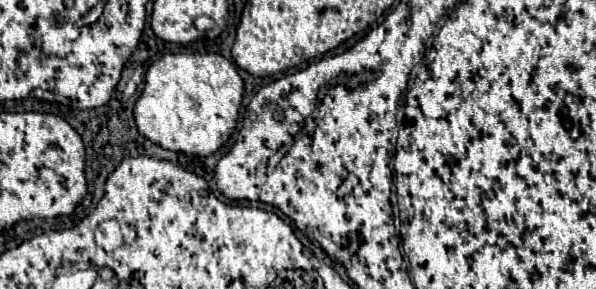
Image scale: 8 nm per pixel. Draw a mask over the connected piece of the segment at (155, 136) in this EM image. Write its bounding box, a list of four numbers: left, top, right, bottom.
[136,53,244,155]

